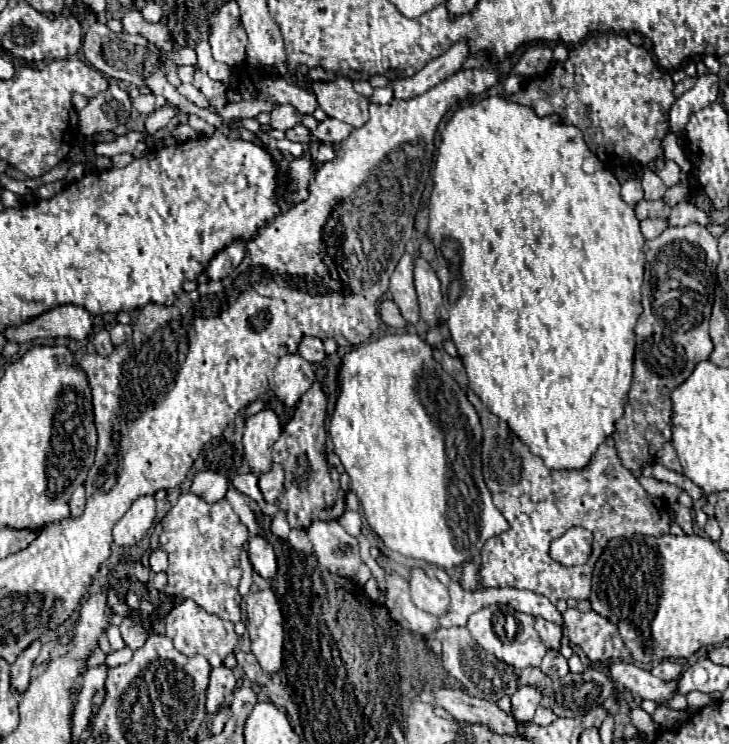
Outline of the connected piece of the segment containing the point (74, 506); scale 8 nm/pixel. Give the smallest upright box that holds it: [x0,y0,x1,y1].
[69,486,85,518]

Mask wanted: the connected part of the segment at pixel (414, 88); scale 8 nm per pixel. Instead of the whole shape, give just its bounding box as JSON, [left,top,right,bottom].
[395,40,469,100]

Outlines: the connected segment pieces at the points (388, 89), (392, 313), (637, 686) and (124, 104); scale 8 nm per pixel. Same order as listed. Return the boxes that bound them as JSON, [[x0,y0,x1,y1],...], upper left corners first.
[[369,82,393,104],[379,300,407,328],[611,662,679,704],[79,84,131,136]]

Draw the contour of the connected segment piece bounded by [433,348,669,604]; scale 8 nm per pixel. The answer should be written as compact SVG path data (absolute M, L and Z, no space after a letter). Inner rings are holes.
M433 348L433 358L447 374L455 378L481 418L483 478L493 496L493 504L503 512L511 526L501 536L487 540L485 548L481 550L479 576L485 588L531 590L549 598L553 604L559 598L585 600L589 598L591 590L593 566L609 540L631 534L669 534L667 504L661 504L659 498L649 496L633 474L623 468L613 446L613 438L607 438L607 442L597 448L595 456L583 470L551 472L543 460L531 454L529 446L525 446L503 420L491 414L477 394L467 386L467 374L459 358L449 356L443 348ZM569 526L583 526L593 532L593 552L583 566L567 568L549 556L549 540L563 536Z

